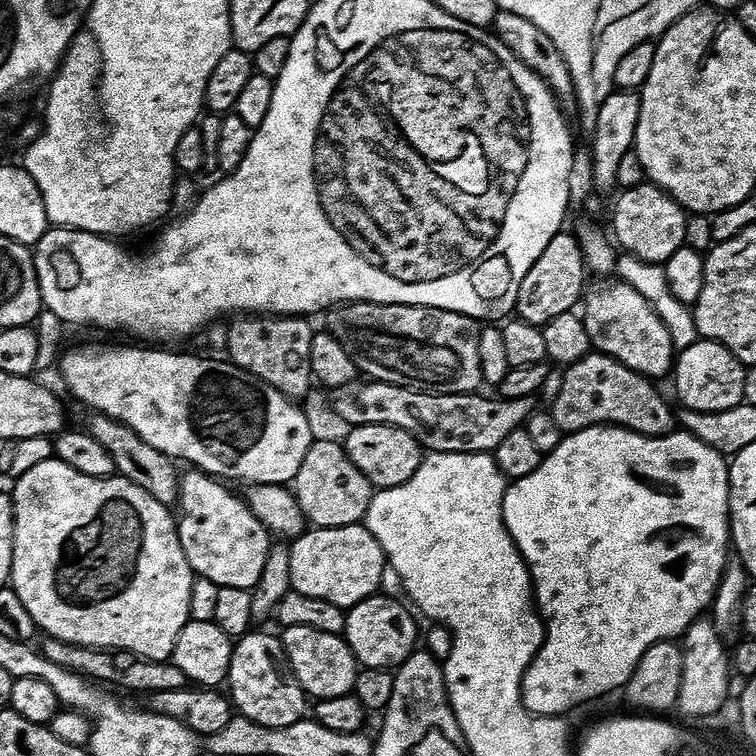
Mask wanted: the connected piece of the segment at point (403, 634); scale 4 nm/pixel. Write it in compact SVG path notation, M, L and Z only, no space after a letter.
M373 594L347 609L344 618L344 640L350 646L352 655L361 669L395 669L407 656L412 655L416 644L417 617L407 612L396 600L388 596Z

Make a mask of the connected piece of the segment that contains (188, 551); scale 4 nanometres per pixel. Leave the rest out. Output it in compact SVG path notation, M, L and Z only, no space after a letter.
M199 470L185 471L180 477L180 495L178 509L180 516L176 520L176 533L180 539L182 550L186 554L186 562L190 562L196 576L210 578L220 586L238 586L252 590L259 582L263 566L266 564L270 547L270 533L258 522L258 518L248 509L247 499L235 496L227 483L221 482L215 476Z

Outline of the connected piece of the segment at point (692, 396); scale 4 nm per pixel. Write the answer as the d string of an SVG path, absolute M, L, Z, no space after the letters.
M698 338L690 346L679 349L674 356L670 380L676 383L676 396L681 405L699 412L721 412L737 407L744 399L746 366L726 346L713 340Z

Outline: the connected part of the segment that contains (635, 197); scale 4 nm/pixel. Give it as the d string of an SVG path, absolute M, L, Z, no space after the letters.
M651 182L630 186L619 194L621 196L612 208L610 232L615 243L627 255L636 256L651 264L663 265L679 248L685 247L684 235L688 216L684 207L674 198L670 198L670 194L666 194L657 184Z

